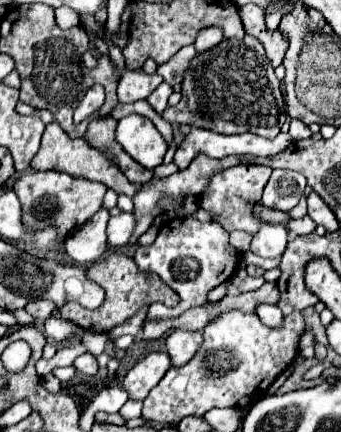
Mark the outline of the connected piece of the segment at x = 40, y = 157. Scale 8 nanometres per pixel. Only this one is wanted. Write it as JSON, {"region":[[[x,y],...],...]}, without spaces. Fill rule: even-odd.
{"region":[[[51,122],[51,124],[45,126],[39,152],[31,160],[31,168],[33,170],[59,170],[59,172],[67,172],[67,174],[73,174],[73,176],[83,176],[83,178],[89,178],[89,180],[95,180],[95,182],[103,182],[107,188],[113,188],[115,192],[127,194],[127,196],[135,196],[142,187],[141,184],[127,182],[127,178],[119,170],[115,170],[115,166],[111,166],[101,156],[101,152],[95,150],[95,146],[87,144],[87,140],[69,138],[57,122]]]}

